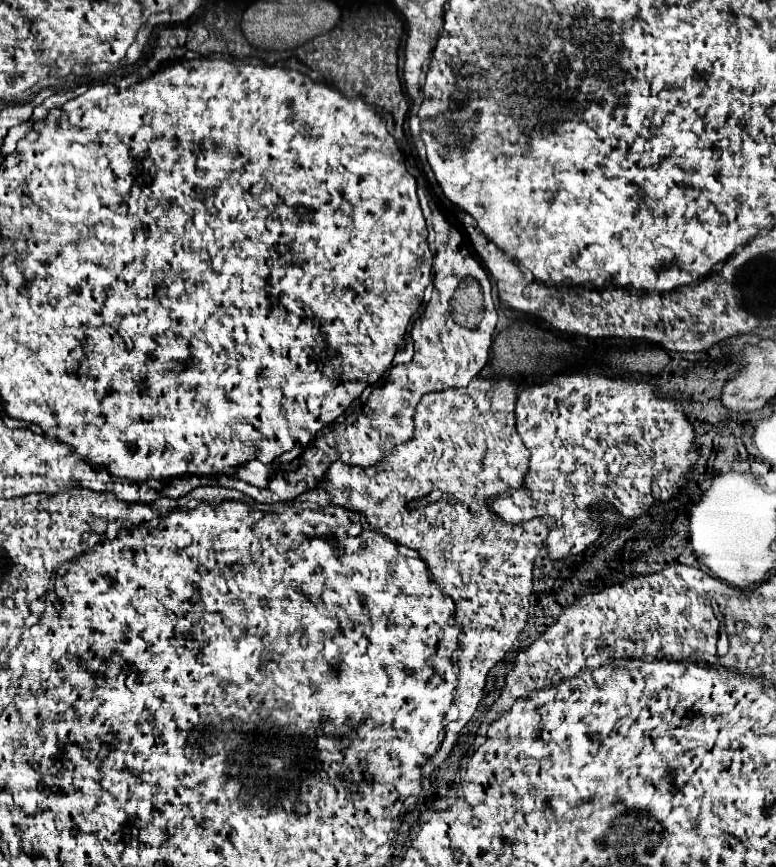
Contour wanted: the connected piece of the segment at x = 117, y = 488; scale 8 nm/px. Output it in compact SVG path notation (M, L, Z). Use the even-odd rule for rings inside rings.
M121 481L121 483L111 483L111 491L117 493L121 499L125 501L133 501L133 503L139 503L139 487L133 489L131 493L131 483L129 481Z

